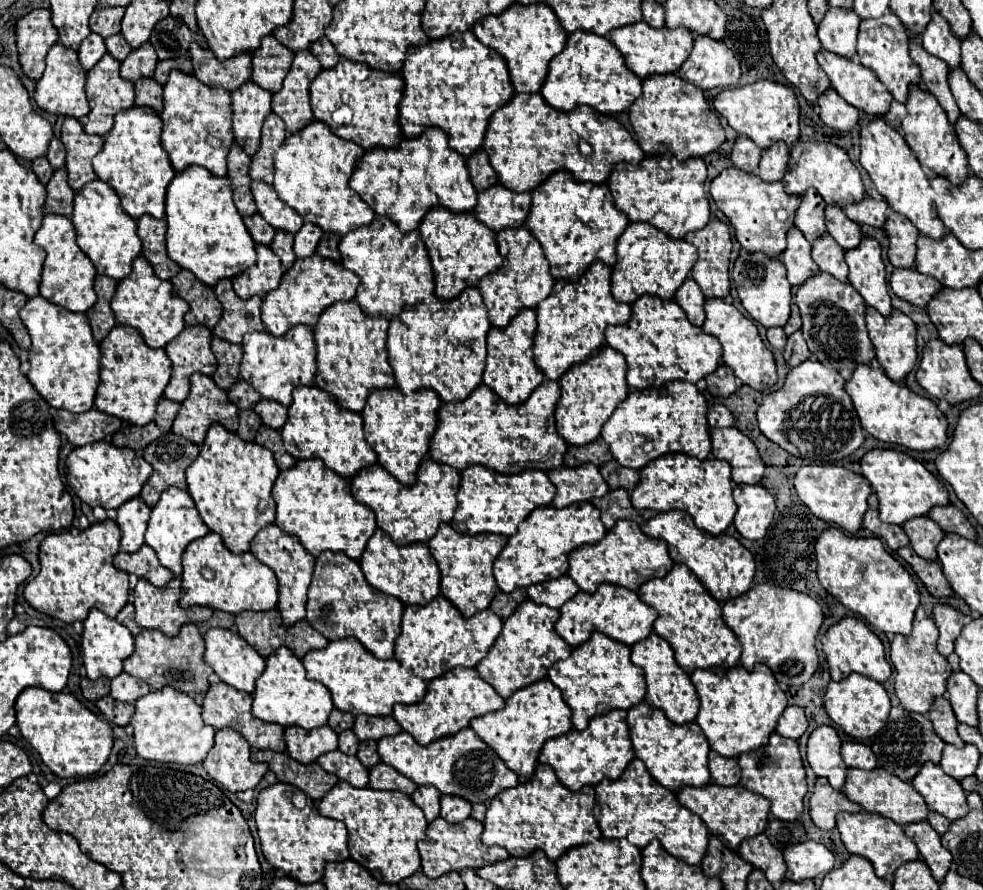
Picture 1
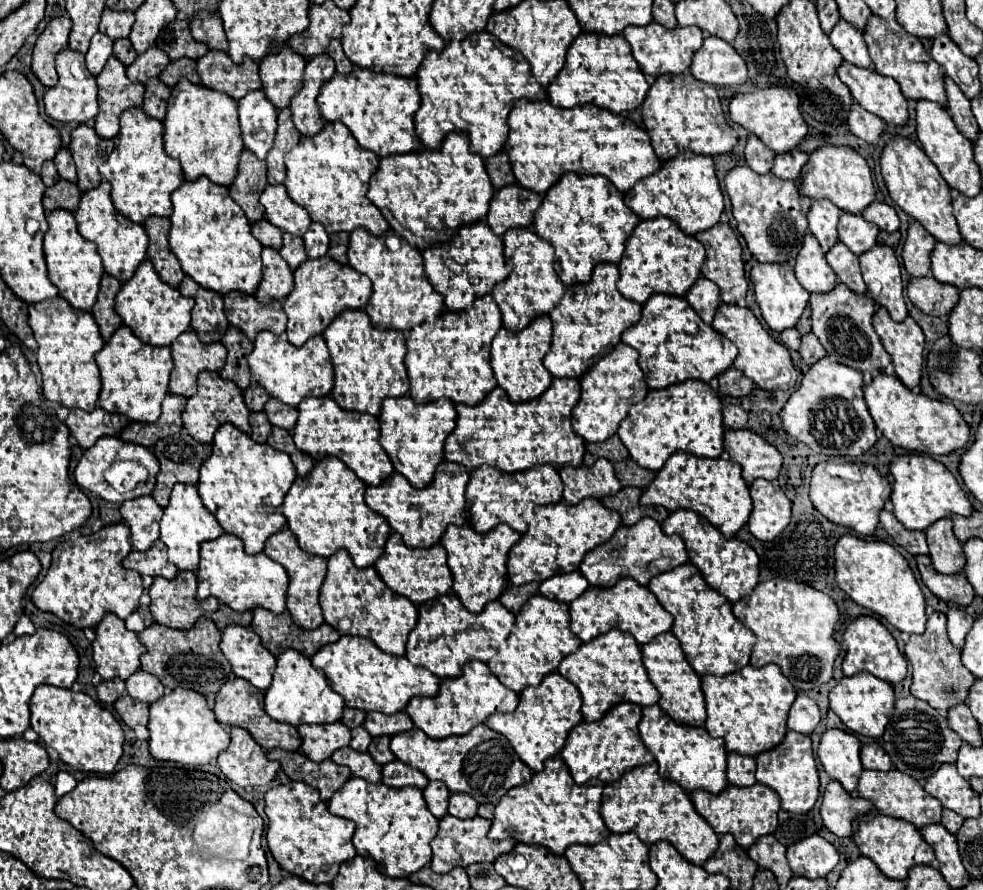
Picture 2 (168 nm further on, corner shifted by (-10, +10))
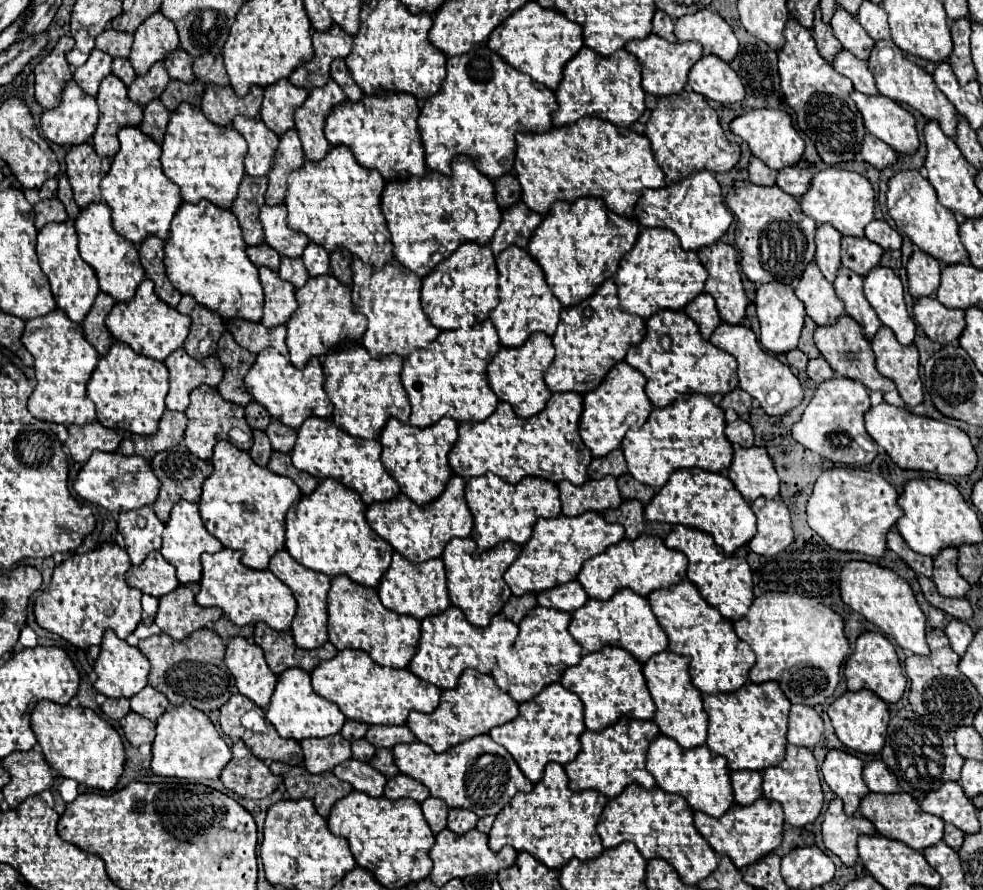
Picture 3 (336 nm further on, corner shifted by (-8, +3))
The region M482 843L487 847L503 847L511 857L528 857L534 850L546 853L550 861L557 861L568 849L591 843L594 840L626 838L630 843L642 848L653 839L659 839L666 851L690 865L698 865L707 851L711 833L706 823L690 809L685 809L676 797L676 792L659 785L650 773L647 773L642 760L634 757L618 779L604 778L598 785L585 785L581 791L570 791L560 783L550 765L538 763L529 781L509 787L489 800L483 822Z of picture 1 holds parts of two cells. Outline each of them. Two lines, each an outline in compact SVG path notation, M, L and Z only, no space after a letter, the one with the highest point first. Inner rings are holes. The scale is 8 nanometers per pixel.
M634 757L630 760L626 769L618 779L604 778L598 785L595 785L595 804L594 818L598 822L602 836L605 839L626 838L630 843L642 848L649 845L653 839L659 839L660 843L666 851L673 857L677 857L690 865L698 865L707 851L709 836L711 833L706 828L706 823L690 809L685 809L676 797L676 792L666 789L666 786L659 785L650 773L647 773L646 767L642 764L642 760Z
M538 763L529 781L509 787L489 800L483 822L482 843L487 847L503 847L511 857L528 857L534 850L546 853L550 861L557 861L568 849L602 838L594 818L595 786L585 785L581 791L570 791L560 783L550 765Z

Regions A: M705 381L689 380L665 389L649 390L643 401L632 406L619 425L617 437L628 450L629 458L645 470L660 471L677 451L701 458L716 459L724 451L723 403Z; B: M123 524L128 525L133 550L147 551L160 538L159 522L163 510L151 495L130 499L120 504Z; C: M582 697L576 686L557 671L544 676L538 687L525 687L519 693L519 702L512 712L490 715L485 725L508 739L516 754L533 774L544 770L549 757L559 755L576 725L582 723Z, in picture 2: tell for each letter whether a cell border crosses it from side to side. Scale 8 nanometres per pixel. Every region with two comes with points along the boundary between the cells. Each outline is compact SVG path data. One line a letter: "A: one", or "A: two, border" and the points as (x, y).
A: one
B: one
C: one

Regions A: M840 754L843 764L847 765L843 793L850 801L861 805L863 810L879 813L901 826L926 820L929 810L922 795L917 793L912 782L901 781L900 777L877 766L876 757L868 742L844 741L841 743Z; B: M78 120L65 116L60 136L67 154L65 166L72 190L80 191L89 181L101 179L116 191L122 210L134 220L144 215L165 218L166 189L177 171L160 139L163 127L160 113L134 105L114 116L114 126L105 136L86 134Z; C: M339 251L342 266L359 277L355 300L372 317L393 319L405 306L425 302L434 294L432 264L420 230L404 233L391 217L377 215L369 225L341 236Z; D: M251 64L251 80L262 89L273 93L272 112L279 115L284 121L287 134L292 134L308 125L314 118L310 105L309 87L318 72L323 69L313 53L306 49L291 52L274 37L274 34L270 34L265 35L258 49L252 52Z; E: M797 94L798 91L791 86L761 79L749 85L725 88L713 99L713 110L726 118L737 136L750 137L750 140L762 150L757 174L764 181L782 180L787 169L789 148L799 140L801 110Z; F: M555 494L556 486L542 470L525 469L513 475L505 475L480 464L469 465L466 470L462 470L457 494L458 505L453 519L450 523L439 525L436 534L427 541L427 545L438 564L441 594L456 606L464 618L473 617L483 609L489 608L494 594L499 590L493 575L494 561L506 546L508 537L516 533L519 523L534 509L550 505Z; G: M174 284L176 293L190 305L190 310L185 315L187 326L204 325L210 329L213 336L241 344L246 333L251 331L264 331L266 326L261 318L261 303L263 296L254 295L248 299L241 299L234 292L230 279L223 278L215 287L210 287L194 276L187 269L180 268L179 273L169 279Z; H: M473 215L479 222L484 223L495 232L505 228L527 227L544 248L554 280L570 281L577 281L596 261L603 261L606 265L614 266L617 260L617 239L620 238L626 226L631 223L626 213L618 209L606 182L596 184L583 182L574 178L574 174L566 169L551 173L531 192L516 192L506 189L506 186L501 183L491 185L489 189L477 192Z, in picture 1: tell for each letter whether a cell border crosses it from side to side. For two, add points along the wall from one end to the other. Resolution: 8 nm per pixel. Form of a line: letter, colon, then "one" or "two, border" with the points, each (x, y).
A: two, border (876, 767), (868, 769), (859, 767), (847, 768)
B: two, border (103, 136), (101, 149), (91, 160), (91, 165), (97, 178)
C: one
D: two, border (294, 52), (281, 86), (273, 94)
E: two, border (789, 147), (783, 140), (776, 140), (762, 150)
F: two, border (450, 523), (452, 527), (461, 533), (471, 535), (478, 532), (494, 532), (507, 537)
G: two, border (213, 288), (223, 310), (211, 329)
H: two, border (531, 192), (530, 206), (525, 218), (525, 225)

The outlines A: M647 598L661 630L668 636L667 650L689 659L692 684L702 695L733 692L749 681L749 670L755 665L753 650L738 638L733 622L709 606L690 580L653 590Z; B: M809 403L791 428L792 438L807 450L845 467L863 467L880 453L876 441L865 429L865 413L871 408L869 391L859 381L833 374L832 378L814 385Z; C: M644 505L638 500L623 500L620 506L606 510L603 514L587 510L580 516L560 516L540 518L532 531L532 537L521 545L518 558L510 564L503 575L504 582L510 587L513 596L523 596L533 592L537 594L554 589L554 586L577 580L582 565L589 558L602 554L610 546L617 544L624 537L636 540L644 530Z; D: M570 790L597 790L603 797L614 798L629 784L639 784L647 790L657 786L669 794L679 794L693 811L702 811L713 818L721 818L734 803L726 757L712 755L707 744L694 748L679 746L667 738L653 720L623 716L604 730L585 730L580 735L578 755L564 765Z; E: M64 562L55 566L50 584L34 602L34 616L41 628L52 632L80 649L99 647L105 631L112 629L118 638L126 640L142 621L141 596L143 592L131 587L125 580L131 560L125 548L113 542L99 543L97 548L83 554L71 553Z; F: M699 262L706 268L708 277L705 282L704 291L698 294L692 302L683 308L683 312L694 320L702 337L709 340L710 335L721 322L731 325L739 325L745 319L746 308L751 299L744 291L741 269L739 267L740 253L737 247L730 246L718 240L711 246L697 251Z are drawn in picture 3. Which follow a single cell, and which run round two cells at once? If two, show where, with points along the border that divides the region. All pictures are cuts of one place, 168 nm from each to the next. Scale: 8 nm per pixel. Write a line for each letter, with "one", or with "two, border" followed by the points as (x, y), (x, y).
A: one
B: one
C: two, border (603, 514), (602, 516), (607, 521), (619, 523), (623, 527), (625, 536)
D: two, border (660, 732), (649, 744), (645, 753), (645, 766), (657, 784)
E: one
F: two, border (704, 291), (713, 298), (719, 317), (723, 321)

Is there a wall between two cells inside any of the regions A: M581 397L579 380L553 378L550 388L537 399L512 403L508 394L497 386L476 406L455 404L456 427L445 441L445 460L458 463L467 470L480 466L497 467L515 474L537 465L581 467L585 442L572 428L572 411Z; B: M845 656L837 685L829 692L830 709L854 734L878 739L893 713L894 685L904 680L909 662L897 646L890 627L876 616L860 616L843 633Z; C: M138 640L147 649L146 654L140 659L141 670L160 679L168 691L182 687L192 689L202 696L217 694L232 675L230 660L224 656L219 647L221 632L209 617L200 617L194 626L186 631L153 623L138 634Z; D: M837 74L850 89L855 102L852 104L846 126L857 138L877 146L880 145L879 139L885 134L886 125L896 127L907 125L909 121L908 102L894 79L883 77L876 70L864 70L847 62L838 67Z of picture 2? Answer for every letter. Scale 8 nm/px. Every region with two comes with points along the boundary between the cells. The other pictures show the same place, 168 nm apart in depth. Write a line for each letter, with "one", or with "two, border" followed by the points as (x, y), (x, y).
A: one
B: two, border (841, 675), (850, 676), (864, 671), (893, 685)
C: one
D: two, border (855, 103), (857, 102), (863, 108), (875, 114), (886, 124)

